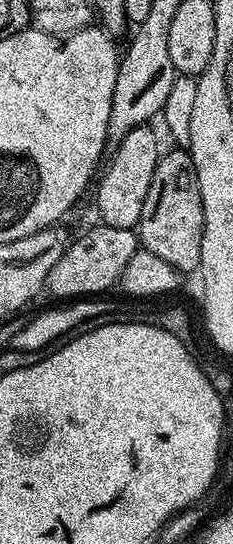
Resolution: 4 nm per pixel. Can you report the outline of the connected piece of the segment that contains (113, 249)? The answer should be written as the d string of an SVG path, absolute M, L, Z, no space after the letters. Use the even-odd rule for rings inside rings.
M100 223L99 228L91 228L84 236L79 236L70 241L65 250L65 254L61 254L61 258L57 258L57 266L53 266L53 270L49 270L49 278L47 279L45 288L49 293L60 296L60 301L67 302L72 298L95 298L100 294L107 294L112 287L118 285L121 274L125 270L125 266L129 266L129 258L133 258L135 252L140 251L141 245L135 228L114 228L105 223Z

